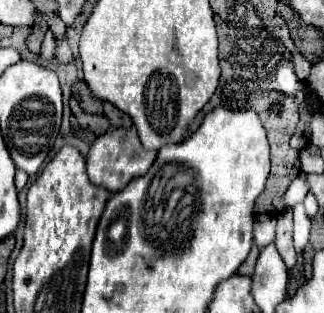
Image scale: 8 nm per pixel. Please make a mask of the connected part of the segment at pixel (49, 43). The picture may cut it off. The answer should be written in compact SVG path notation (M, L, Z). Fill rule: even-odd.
M47 31L47 37L43 41L43 47L39 51L39 59L45 59L45 61L51 61L55 55L55 37L51 31Z

